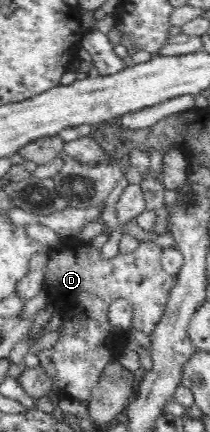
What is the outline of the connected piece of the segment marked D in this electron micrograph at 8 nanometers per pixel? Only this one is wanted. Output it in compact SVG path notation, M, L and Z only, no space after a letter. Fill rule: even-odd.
M77 235L71 237L62 237L52 246L40 246L36 253L45 250L47 263L43 265L43 289L49 295L49 302L59 311L61 323L55 329L59 333L59 339L55 341L53 347L41 350L38 353L40 366L50 377L52 385L59 389L59 399L79 399L87 403L90 393L99 381L103 370L112 362L117 362L118 356L127 349L127 339L129 331L125 331L119 326L111 325L109 320L109 306L117 299L123 298L129 301L133 307L133 320L129 329L143 331L148 336L165 313L168 306L170 294L175 288L177 277L169 275L162 266L161 246L157 245L151 239L145 239L138 243L138 246L127 253L118 252L113 257L105 258L103 256L102 246L97 241L79 240Z

